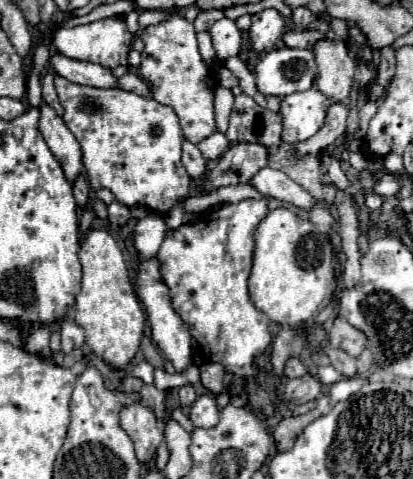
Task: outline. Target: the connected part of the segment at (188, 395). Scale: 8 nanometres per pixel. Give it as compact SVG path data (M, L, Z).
M190 384L182 386L178 394L180 394L180 406L182 406L182 408L186 408L186 406L192 406L192 404L196 402L196 392L194 392L194 388L192 388Z

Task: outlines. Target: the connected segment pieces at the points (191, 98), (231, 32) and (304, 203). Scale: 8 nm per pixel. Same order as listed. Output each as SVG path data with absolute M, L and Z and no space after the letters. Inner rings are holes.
M172 14L168 20L142 30L140 38L146 44L142 52L140 74L150 84L154 100L174 108L176 116L180 118L182 132L190 142L194 144L202 142L216 130L214 124L216 78L200 58L192 22L188 22L180 14Z
M222 18L222 20L214 22L210 28L210 36L212 36L212 44L214 44L214 50L216 50L216 56L220 58L220 62L224 62L232 56L238 56L242 34L232 20Z
M262 168L252 180L250 184L264 196L270 196L270 198L278 198L278 200L284 200L288 204L294 204L306 212L312 210L314 204L318 204L318 200L306 192L300 184L296 184L294 180L290 180L284 172L280 170L272 170L272 168Z

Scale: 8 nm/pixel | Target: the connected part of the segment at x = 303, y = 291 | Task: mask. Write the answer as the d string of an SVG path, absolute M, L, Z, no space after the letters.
M278 208L270 210L258 224L254 242L256 248L248 288L256 308L280 326L300 326L312 320L334 276L334 250L330 238L320 234L312 222L298 218L286 208Z

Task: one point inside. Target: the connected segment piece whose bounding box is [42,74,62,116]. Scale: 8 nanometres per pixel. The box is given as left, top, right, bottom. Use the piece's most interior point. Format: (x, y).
(48, 92)

